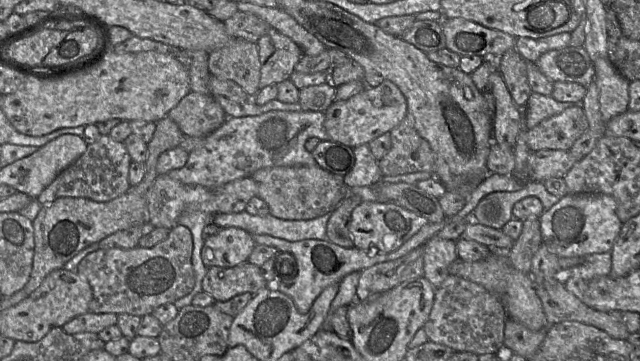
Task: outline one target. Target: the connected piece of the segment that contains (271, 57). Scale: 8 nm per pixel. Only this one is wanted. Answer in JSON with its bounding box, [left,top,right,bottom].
[256,28,303,89]

